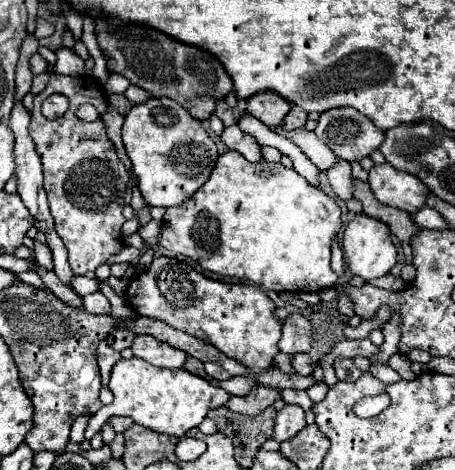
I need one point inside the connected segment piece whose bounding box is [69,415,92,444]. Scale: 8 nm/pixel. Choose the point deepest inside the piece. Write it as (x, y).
(78, 427)

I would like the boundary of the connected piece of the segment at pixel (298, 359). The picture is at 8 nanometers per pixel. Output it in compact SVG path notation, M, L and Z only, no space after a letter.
M304 353L294 355L292 365L294 365L296 373L300 373L300 375L312 375L312 359L308 355L304 355Z

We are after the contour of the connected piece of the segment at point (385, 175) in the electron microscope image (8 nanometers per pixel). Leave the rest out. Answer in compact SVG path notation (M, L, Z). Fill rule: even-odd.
M388 163L374 165L370 169L370 187L380 203L404 211L418 211L424 207L430 193L430 189L420 179Z

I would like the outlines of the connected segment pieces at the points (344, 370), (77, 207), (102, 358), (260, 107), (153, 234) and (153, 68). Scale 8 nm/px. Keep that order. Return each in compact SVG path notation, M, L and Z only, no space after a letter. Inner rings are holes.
M344 357L334 359L334 371L336 371L336 377L340 381L356 381L362 375L362 371L354 365L354 361L344 359Z
M52 73L46 89L34 97L34 117L28 127L36 153L42 161L44 189L48 195L50 213L54 217L54 229L70 253L70 267L74 275L94 271L122 249L120 227L126 221L122 207L128 187L128 173L106 135L104 121L96 119L92 123L84 123L76 117L76 109L82 103L92 103L102 115L106 111L104 95L104 89L92 77L68 77ZM52 93L66 95L70 103L68 111L54 121L40 113L42 101Z
M102 341L98 345L98 365L100 365L100 375L102 375L102 385L108 385L108 379L110 379L110 371L112 367L120 361L120 353L112 347L108 347L106 341Z
M258 93L248 101L246 111L258 121L262 121L266 127L274 129L284 123L284 117L290 111L290 103L276 93Z
M150 219L148 223L140 225L140 227L138 227L138 235L142 237L144 243L148 243L148 245L156 245L156 243L158 243L158 237L160 237L160 221Z
M98 19L96 37L110 73L124 75L132 85L148 91L152 97L174 99L198 121L210 119L216 101L224 99L232 91L232 79L216 57L198 47L178 43L156 29L144 25L118 25L114 31L108 31L104 19Z

